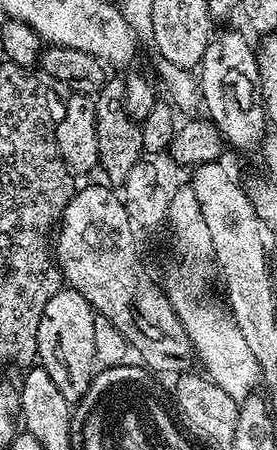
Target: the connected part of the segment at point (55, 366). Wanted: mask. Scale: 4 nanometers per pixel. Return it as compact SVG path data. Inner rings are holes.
M64 286L53 297L49 297L49 302L45 305L45 310L41 312L41 325L37 325L37 363L53 377L53 382L57 384L57 390L65 396L67 402L75 405L94 381L97 372L97 360L95 357L95 325L97 316L95 310L77 293L73 288Z

